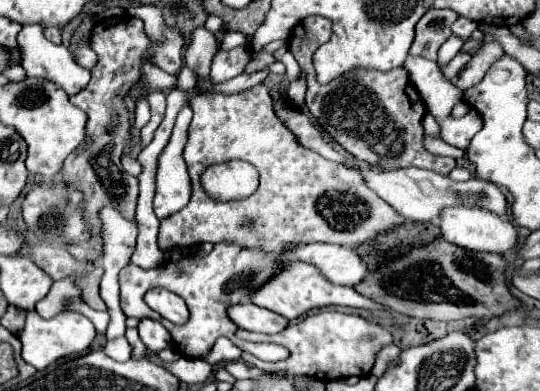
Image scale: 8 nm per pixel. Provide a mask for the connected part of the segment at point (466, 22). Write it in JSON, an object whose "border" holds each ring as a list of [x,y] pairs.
{"border":[[[459,17],[451,27],[453,35],[457,35],[459,39],[469,39],[475,29],[477,29],[477,23],[471,21],[471,19],[465,19],[465,17]]]}

